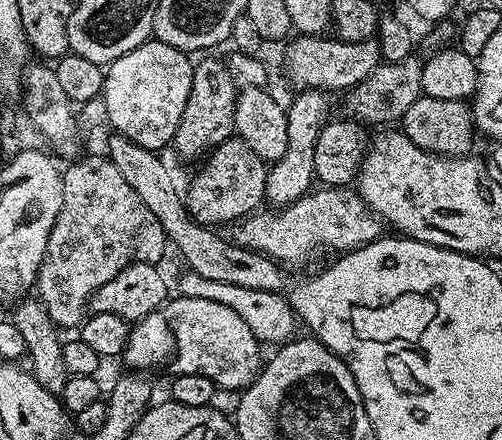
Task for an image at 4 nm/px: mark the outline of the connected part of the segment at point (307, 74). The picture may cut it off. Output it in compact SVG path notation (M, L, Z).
M307 33L295 38L299 39L292 38L286 44L288 47L283 55L283 75L295 86L296 92L305 90L322 92L325 87L353 88L369 73L373 73L373 69L381 62L378 42L371 37L361 43L345 43L333 37L311 39L315 37Z

